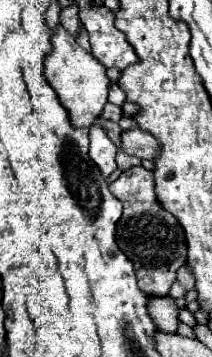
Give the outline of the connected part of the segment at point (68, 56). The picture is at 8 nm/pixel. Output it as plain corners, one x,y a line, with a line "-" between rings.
62,25
52,33
52,53
46,61
46,79
68,111
72,127
90,127
108,101
110,79
106,77
106,67
86,53

